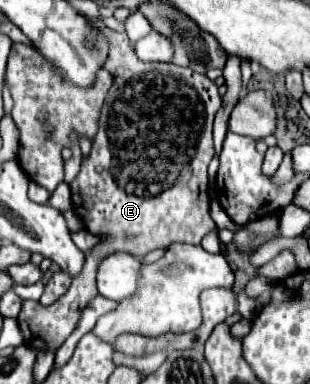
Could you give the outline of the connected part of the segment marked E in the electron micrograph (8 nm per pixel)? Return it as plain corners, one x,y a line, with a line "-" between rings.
89,17
89,21
93,21
97,25
97,29
101,29
101,33
105,33
109,37
109,61
105,61
103,69
107,69
109,73
113,73
113,89
109,89
107,97
105,97
105,105
101,109
101,125
97,129
97,135
93,137
93,147
91,147
91,153
87,157
81,159
81,171
77,173
77,177
71,181
71,203
73,203
73,213
83,221
83,227
85,231
93,233
93,235
99,235
101,241
93,247
93,251
85,257
85,265
81,269
81,273
77,273
77,277
73,277
73,283
71,287
67,289
65,295
61,295
53,305
41,305
39,301
23,301
21,305
21,313
17,317
19,321
19,327
21,327
21,333
25,337
25,345
33,347
33,349
41,349
41,351
57,351
63,341
73,333
77,321
79,321
79,315
81,315
81,309
87,305
89,299
93,299
97,295
97,289
95,289
95,275
97,275
97,267
99,263
109,255
109,253
119,253
119,251
125,251
125,253
133,253
135,257
143,257
145,253
153,251
153,249
161,249
161,247
167,247
171,245
173,241
179,241
179,243
201,243
201,239
215,231
219,233
217,225
213,223
211,215
209,215
209,197
207,197
207,165
209,161
213,159
215,155
215,147
213,147
213,119
215,119
215,113
217,109
221,107
221,95
217,91
217,85
207,77
207,75
201,75
201,73
195,73
187,67
179,67
175,63
145,63
145,61
139,61
137,55
131,51
131,41
127,39
125,33
119,33
119,31
113,31
109,29
101,19
93,19

